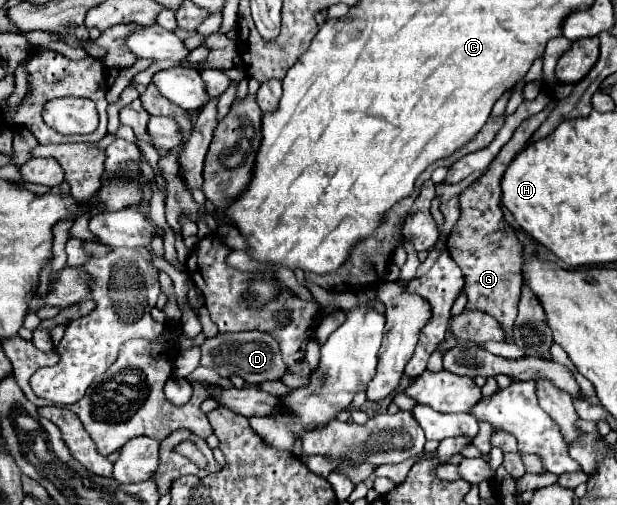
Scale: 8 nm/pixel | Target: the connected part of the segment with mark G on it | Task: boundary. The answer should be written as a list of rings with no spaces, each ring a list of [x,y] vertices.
[[[551,101],[541,113],[527,117],[515,129],[513,137],[503,145],[499,155],[493,159],[491,167],[487,167],[487,171],[459,195],[461,217],[447,239],[447,251],[461,267],[465,277],[465,293],[469,299],[467,309],[485,311],[487,315],[497,319],[501,329],[507,333],[507,337],[513,337],[513,323],[517,317],[517,303],[521,297],[523,243],[519,241],[515,229],[503,217],[499,179],[503,177],[503,171],[507,169],[507,163],[511,163],[513,155],[517,155],[527,145],[527,139],[531,139],[531,135],[547,119],[547,115],[553,109],[553,103],[555,101]]]

